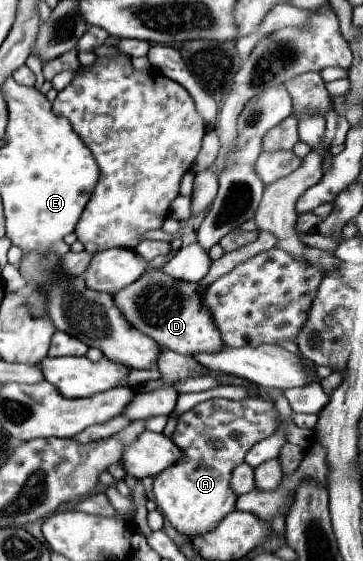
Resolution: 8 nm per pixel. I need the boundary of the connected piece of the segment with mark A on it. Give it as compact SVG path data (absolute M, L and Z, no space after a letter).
M262 398L208 400L178 418L172 440L182 450L182 460L160 472L154 480L154 500L158 510L176 532L194 540L214 530L220 520L234 510L236 494L230 490L230 476L244 462L246 452L260 440L276 432L280 414Z

